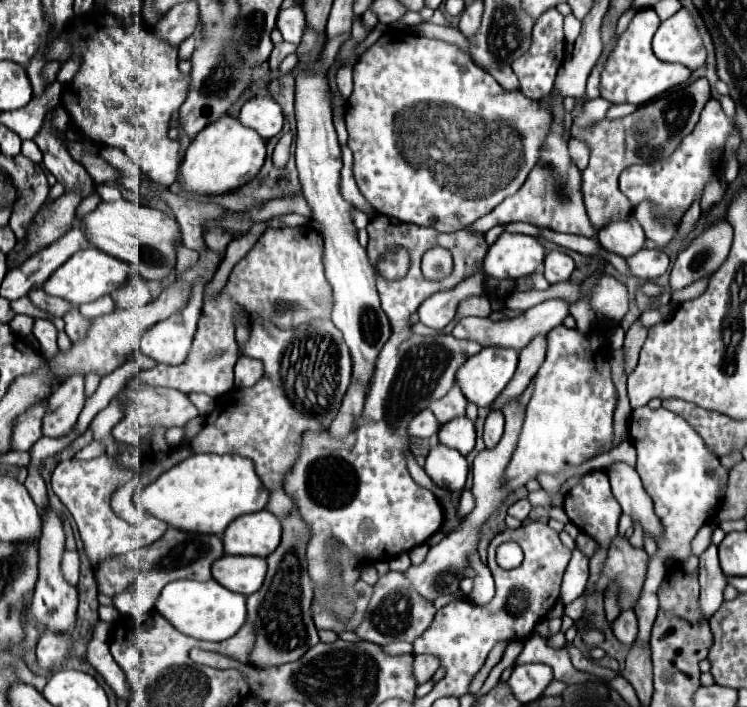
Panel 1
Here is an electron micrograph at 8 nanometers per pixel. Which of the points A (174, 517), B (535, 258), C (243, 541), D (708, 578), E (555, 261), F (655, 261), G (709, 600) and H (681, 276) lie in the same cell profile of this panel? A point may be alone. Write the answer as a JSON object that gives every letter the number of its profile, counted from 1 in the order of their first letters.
{"A":1,"B":2,"C":3,"D":4,"E":5,"F":6,"G":4,"H":7}

